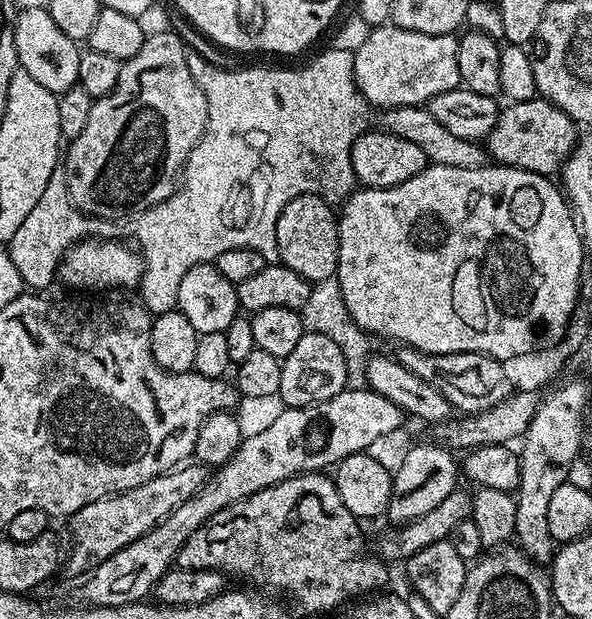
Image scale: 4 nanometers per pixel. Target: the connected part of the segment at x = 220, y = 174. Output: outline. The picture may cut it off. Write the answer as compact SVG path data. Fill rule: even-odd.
M350 49L327 50L324 54L317 55L308 66L303 66L300 70L274 70L271 66L251 66L248 70L224 68L215 66L204 59L202 55L194 52L188 53L187 63L189 64L189 72L193 72L197 84L207 97L207 127L201 136L201 140L193 148L193 152L187 157L187 161L181 171L181 185L176 189L175 193L170 194L161 204L149 208L144 214L140 214L134 219L135 234L139 237L140 247L138 246L138 249L141 251L143 260L143 279L139 281L137 293L143 297L141 299L142 305L152 315L164 314L176 309L179 301L181 276L185 276L185 272L189 272L189 268L193 268L202 262L214 263L215 258L221 256L221 252L225 252L228 248L248 246L257 252L261 252L261 256L265 256L265 260L269 264L278 263L277 220L281 216L285 204L289 204L289 200L293 200L302 194L317 194L325 199L326 202L332 204L342 203L357 186L355 173L353 172L353 160L351 159L353 144L360 134L367 133L369 129L366 114L369 106L368 103L364 102L363 95L360 94L355 83L355 55Z

